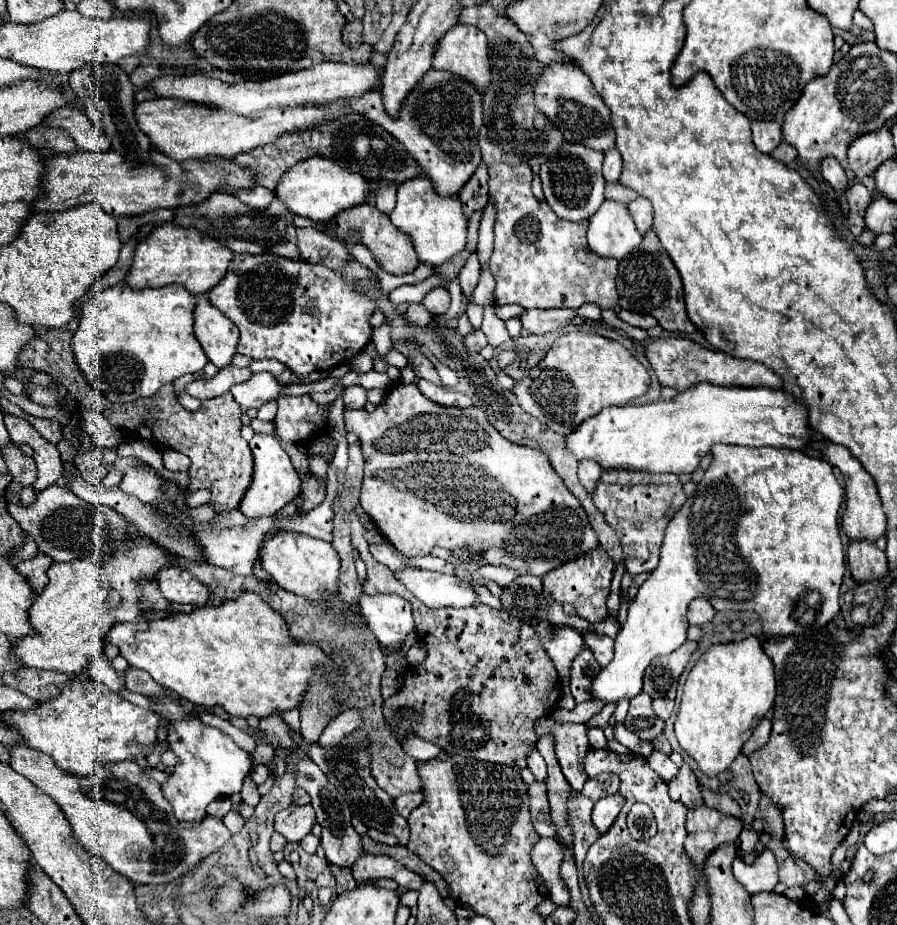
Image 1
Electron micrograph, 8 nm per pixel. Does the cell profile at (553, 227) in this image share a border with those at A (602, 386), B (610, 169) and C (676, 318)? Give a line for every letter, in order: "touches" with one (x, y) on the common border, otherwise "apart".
A: apart
B: apart
C: touches (616, 287)

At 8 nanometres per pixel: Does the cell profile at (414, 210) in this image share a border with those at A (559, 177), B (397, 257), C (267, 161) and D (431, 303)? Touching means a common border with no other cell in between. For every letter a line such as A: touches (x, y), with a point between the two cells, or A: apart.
A: apart
B: touches (407, 235)
C: touches (409, 178)
D: apart

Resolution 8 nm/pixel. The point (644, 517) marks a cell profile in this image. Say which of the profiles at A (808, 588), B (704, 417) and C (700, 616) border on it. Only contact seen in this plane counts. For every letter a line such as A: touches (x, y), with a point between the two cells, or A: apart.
A: touches (661, 546)
B: touches (640, 472)
C: apart

